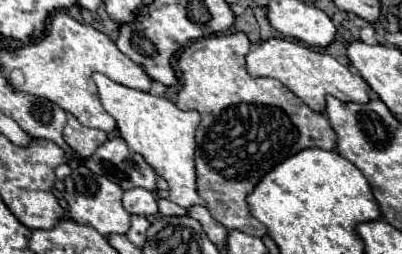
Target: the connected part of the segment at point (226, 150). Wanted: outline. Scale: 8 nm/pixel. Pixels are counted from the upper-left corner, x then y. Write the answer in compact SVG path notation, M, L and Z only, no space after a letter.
M244 32L234 34L212 34L208 38L194 40L188 44L180 58L178 68L182 72L182 88L176 96L176 104L182 110L198 110L202 120L196 128L196 186L198 196L206 202L210 214L228 230L240 230L250 236L262 238L266 228L262 222L252 218L246 194L252 192L254 184L276 164L294 156L304 148L334 150L336 136L328 118L320 112L310 110L296 94L292 94L282 82L274 78L256 78L246 72L246 52L250 50L250 40Z

